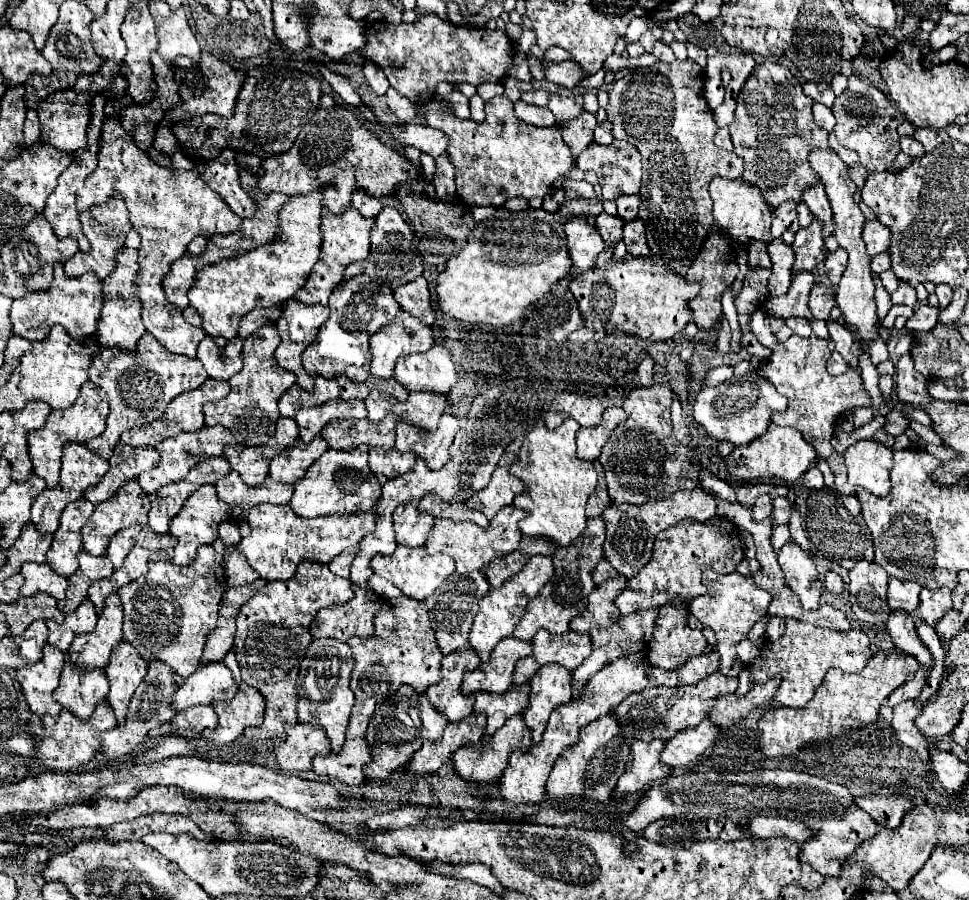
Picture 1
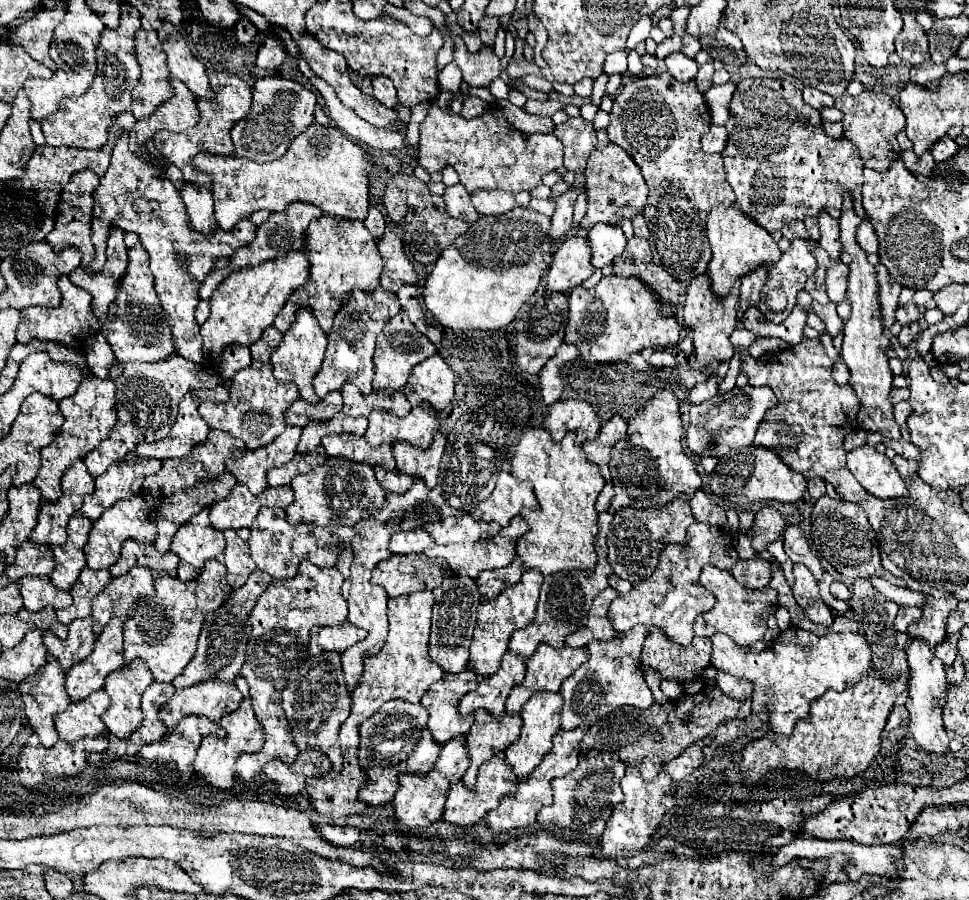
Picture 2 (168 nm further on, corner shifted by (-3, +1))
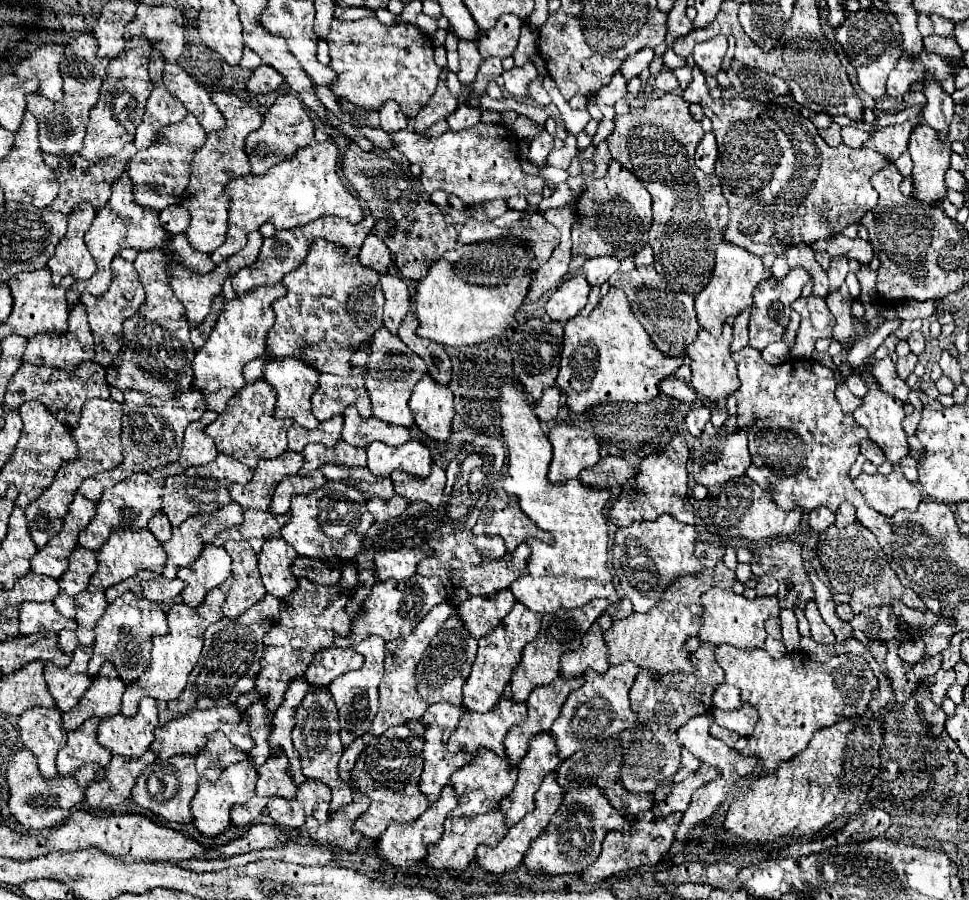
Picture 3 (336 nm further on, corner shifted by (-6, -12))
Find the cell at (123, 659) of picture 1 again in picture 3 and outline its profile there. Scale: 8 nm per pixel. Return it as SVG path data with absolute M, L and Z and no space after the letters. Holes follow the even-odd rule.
M145 697L139 703L139 713L135 717L123 717L123 713L117 713L117 717L103 717L103 723L99 723L97 741L111 753L141 757L153 741L153 729L157 723L155 699Z

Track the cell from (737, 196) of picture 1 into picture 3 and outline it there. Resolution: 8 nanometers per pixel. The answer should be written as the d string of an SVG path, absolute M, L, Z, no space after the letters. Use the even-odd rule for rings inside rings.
M727 241L717 245L717 259L715 259L715 269L711 275L711 281L707 287L695 297L695 311L697 319L703 329L707 329L713 337L721 335L721 325L733 317L739 315L739 311L747 309L753 305L753 291L759 285L759 281L769 279L771 269L763 265L759 255L747 253L747 249L739 245L731 245Z

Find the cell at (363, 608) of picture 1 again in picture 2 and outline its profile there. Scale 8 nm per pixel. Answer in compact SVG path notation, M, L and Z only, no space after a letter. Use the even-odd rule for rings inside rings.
M342 624L340 628L324 628L324 626L316 626L312 628L312 638L310 638L310 646L308 646L308 654L320 654L320 652L346 652L350 646L354 646L356 642L360 642L366 632L352 628L352 624Z

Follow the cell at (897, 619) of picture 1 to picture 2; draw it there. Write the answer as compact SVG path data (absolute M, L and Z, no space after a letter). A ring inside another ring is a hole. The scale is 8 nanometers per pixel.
M912 640L906 648L908 654L908 666L910 666L910 680L908 680L908 696L906 696L906 708L910 712L910 732L914 734L914 740L932 754L946 754L950 738L946 736L944 724L942 724L942 708L946 700L946 672L944 664L934 656L934 650L928 648L922 640Z

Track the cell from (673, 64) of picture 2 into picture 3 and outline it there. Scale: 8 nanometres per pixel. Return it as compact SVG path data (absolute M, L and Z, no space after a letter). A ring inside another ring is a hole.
M695 65L693 69L693 81L689 83L689 87L683 91L683 99L687 103L701 103L701 105L707 105L707 117L713 121L713 133L717 137L717 145L719 145L719 157L717 157L717 163L715 163L715 175L721 179L721 185L723 185L723 195L727 197L729 201L729 209L731 209L731 219L729 219L729 225L725 229L725 241L731 241L755 255L765 255L765 253L771 253L771 251L783 251L791 245L797 245L797 243L815 243L819 239L827 239L827 237L833 237L833 235L839 235L847 225L851 223L859 223L861 217L875 207L877 203L877 191L871 187L869 179L875 171L883 169L887 165L887 157L879 157L879 153L875 153L873 149L853 149L849 145L841 143L838 148L829 147L821 137L819 137L819 131L817 127L805 119L801 115L799 109L793 109L793 107L781 107L781 105L759 105L759 103L751 103L747 99L741 99L741 97L731 97L731 99L713 99L709 93L707 93L707 85L705 85L705 79L703 79L703 73L699 73L699 67Z

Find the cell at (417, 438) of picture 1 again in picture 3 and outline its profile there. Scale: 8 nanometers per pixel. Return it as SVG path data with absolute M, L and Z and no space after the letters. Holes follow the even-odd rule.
M433 465L431 475L425 479L411 477L409 473L403 471L391 473L391 479L395 483L395 493L403 495L409 501L423 501L429 503L431 507L437 507L441 501L445 487L445 471L439 465Z

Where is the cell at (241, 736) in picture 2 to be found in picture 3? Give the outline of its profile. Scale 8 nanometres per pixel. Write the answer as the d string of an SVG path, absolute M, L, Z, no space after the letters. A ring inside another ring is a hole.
M247 757L245 761L239 761L235 765L229 765L227 769L223 769L223 775L217 781L207 781L203 777L203 781L199 783L199 789L191 801L191 813L193 813L193 823L195 827L209 837L215 837L219 833L223 833L229 825L231 825L231 817L229 811L235 803L245 803L253 797L255 793L255 783L257 783L257 771L253 769L251 757Z

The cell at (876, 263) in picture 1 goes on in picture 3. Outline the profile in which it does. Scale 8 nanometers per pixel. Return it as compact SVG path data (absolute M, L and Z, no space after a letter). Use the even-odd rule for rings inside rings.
M833 257L831 259L831 265L829 265L829 285L831 285L831 291L839 289L841 283L845 281L845 275L849 271L859 271L863 265L859 261L847 261L845 257Z

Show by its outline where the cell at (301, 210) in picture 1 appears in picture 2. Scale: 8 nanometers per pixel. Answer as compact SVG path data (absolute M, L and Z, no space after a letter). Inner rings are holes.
M304 248L300 252L290 252L282 258L276 260L268 260L262 262L258 266L252 268L242 268L238 272L234 272L232 276L228 276L212 294L210 298L210 306L212 306L212 314L206 320L206 324L200 328L200 334L204 338L204 346L202 346L202 354L204 354L204 366L216 370L216 374L220 376L222 384L228 384L230 380L222 376L220 370L220 362L222 362L222 350L226 346L232 344L244 344L250 346L254 344L262 332L272 326L274 316L280 312L280 308L284 306L284 302L288 300L288 296L300 286L304 284L304 280L308 280L308 258L304 256Z

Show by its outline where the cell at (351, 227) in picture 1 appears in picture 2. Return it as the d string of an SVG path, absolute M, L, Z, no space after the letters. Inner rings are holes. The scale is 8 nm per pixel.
M330 216L312 220L306 232L304 248L310 262L310 276L306 284L302 284L290 294L284 308L276 316L274 326L284 334L296 318L296 310L310 308L314 316L318 318L324 334L330 334L336 312L346 304L346 300L350 298L354 290L372 292L380 286L382 258L378 254L376 240L372 240L372 234L364 228L360 220L352 222L352 220L340 220L340 218L330 218Z

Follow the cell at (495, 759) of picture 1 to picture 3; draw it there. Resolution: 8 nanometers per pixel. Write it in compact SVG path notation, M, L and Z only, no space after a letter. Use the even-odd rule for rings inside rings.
M493 809L491 813L481 813L479 817L447 817L445 833L435 845L431 845L427 849L425 861L439 871L447 871L451 875L461 875L463 869L475 859L475 849L481 843L495 847L499 843L499 839L507 833L507 829L509 827L507 827L507 821L505 821L501 809Z

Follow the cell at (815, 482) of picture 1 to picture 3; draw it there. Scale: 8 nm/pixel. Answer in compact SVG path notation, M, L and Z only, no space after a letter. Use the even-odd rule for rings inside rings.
M819 507L819 509L813 509L813 511L809 513L809 523L811 523L811 527L817 529L817 531L827 529L833 521L835 521L835 515L833 515L833 511L829 511L827 507Z

